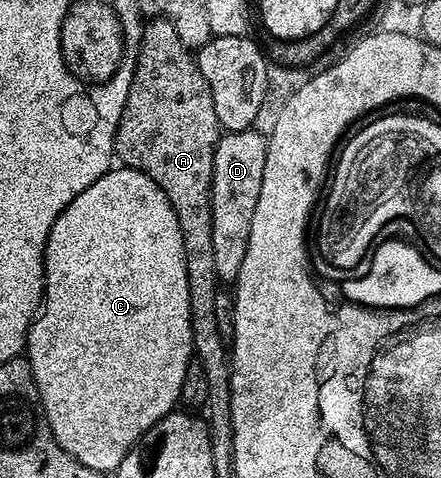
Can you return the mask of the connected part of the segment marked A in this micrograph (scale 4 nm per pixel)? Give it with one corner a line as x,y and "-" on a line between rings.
154,16
154,21
141,31
141,50
137,56
137,69
123,107
123,115
117,124
113,144
116,160
122,166
147,174
167,195
175,215
179,219
179,231
183,231
183,251
187,259
187,287
191,295
191,319
193,320
193,352
196,360
203,363
207,377
217,377
231,367
231,353
219,336
219,323
215,320
215,295
219,282
215,271
215,247
211,244
211,183
215,147
223,130
215,115
215,103
211,103
211,87
197,66
197,58
179,39
175,27
164,17

